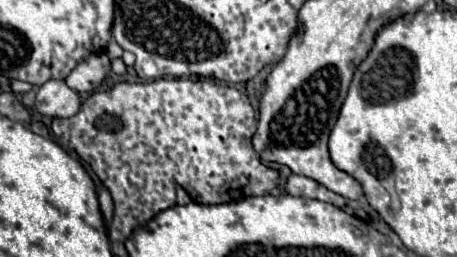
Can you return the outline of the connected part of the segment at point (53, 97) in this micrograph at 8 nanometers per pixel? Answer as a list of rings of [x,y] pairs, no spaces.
[[[48,80],[36,92],[36,108],[50,118],[70,118],[80,108],[80,96],[64,80]]]

